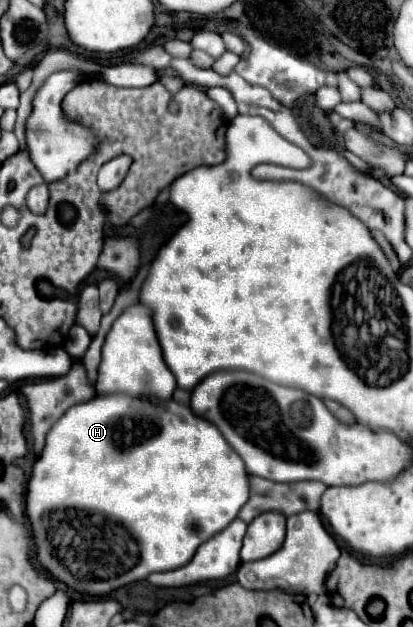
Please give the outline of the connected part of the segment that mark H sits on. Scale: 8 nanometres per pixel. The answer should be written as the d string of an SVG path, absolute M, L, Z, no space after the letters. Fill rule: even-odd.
M125 393L97 395L95 399L87 403L79 403L67 409L67 413L55 423L55 429L47 433L47 445L41 453L41 459L33 465L33 475L27 485L27 517L33 527L33 537L37 541L37 557L41 565L65 585L77 589L79 593L87 593L95 597L107 595L113 589L119 589L127 583L147 579L147 575L155 571L171 571L171 569L179 569L187 565L193 559L197 547L203 541L217 535L219 531L223 531L227 523L231 523L237 517L239 509L247 501L249 501L249 479L247 479L245 463L231 449L231 445L225 441L225 437L219 433L219 429L211 421L197 417L189 405L177 403L175 399L159 401L155 405L147 399L135 399Z

